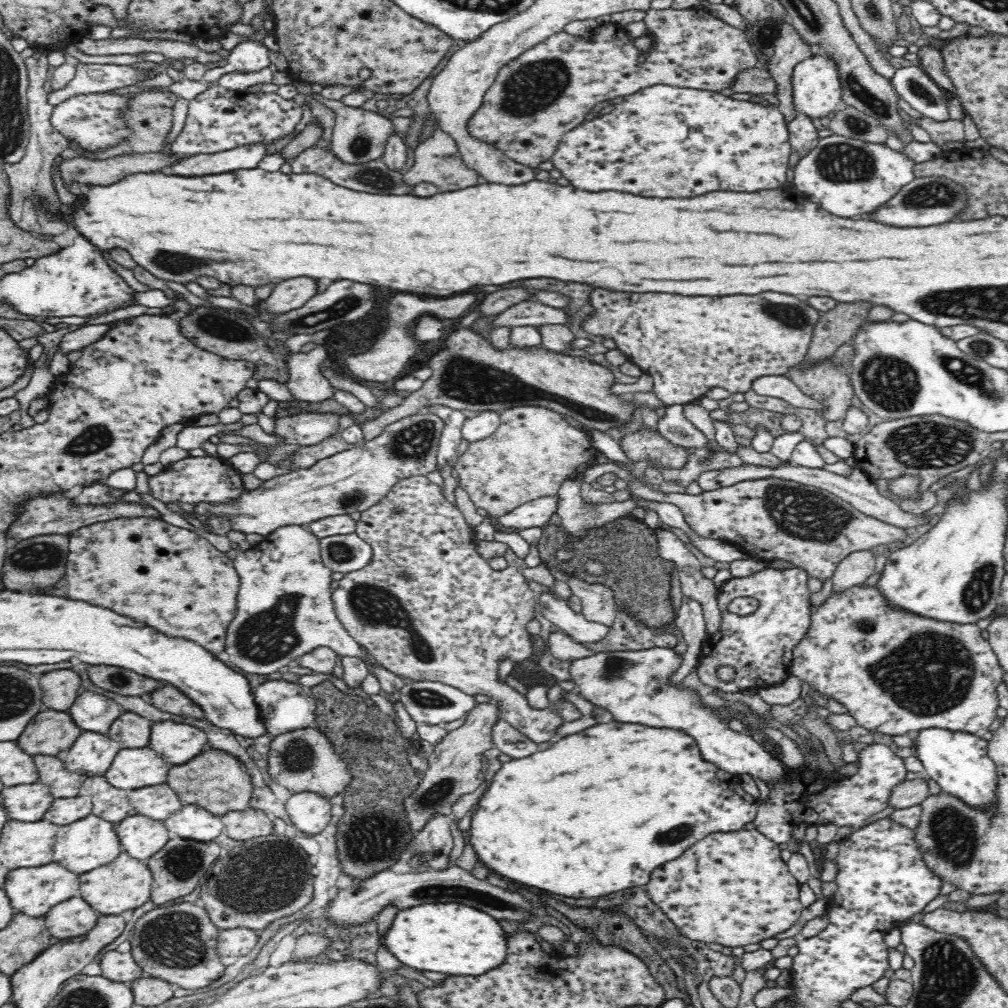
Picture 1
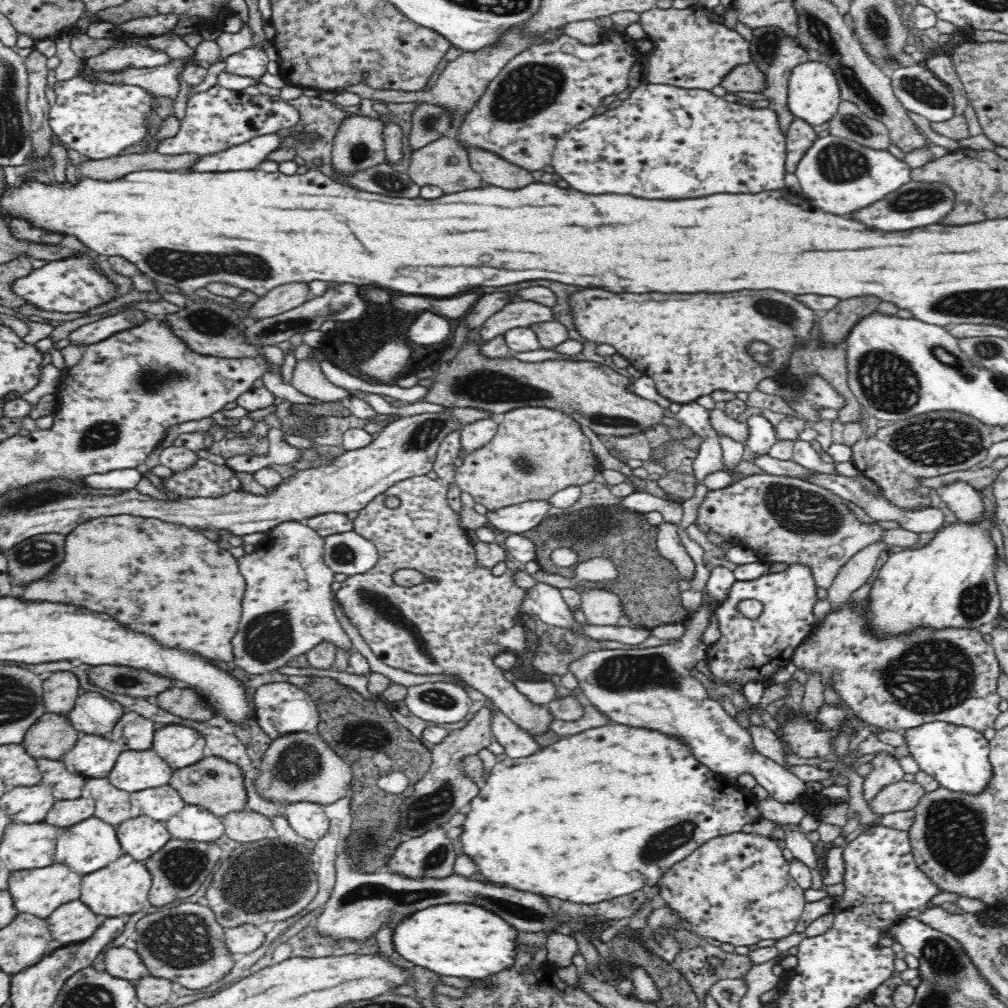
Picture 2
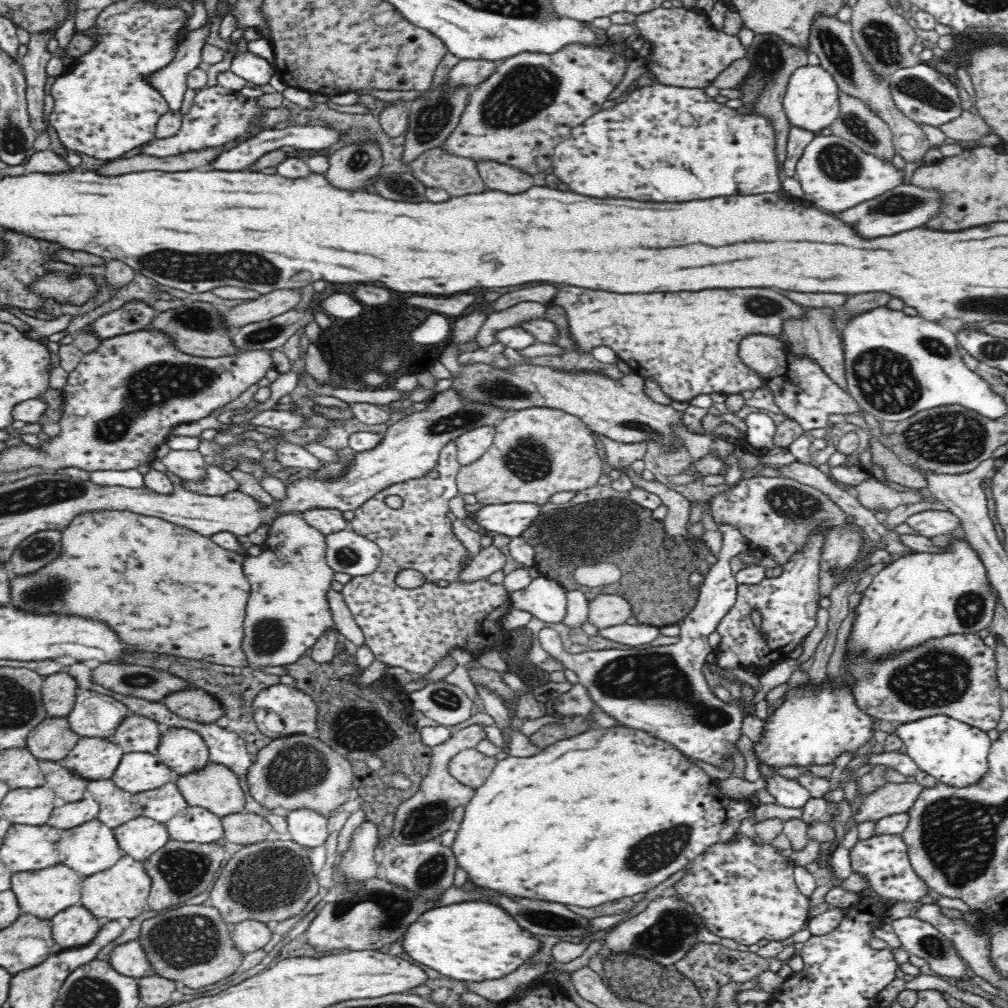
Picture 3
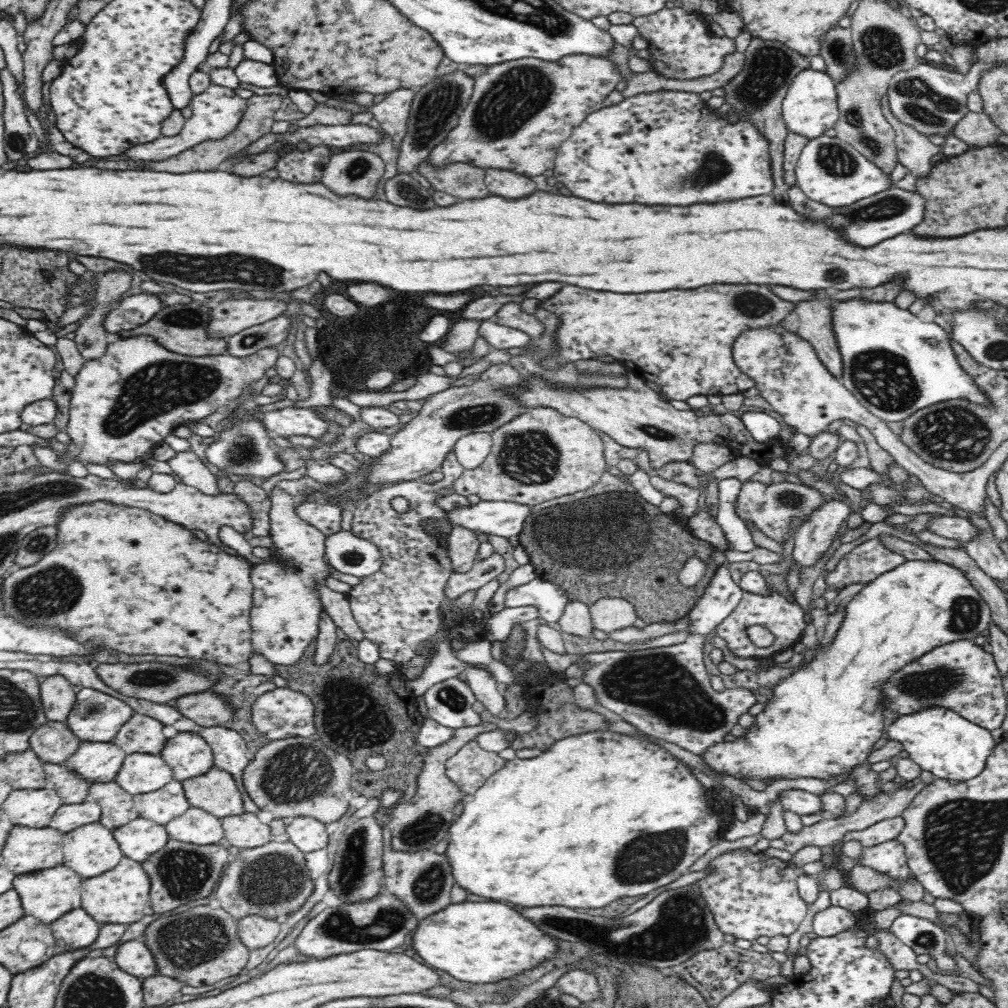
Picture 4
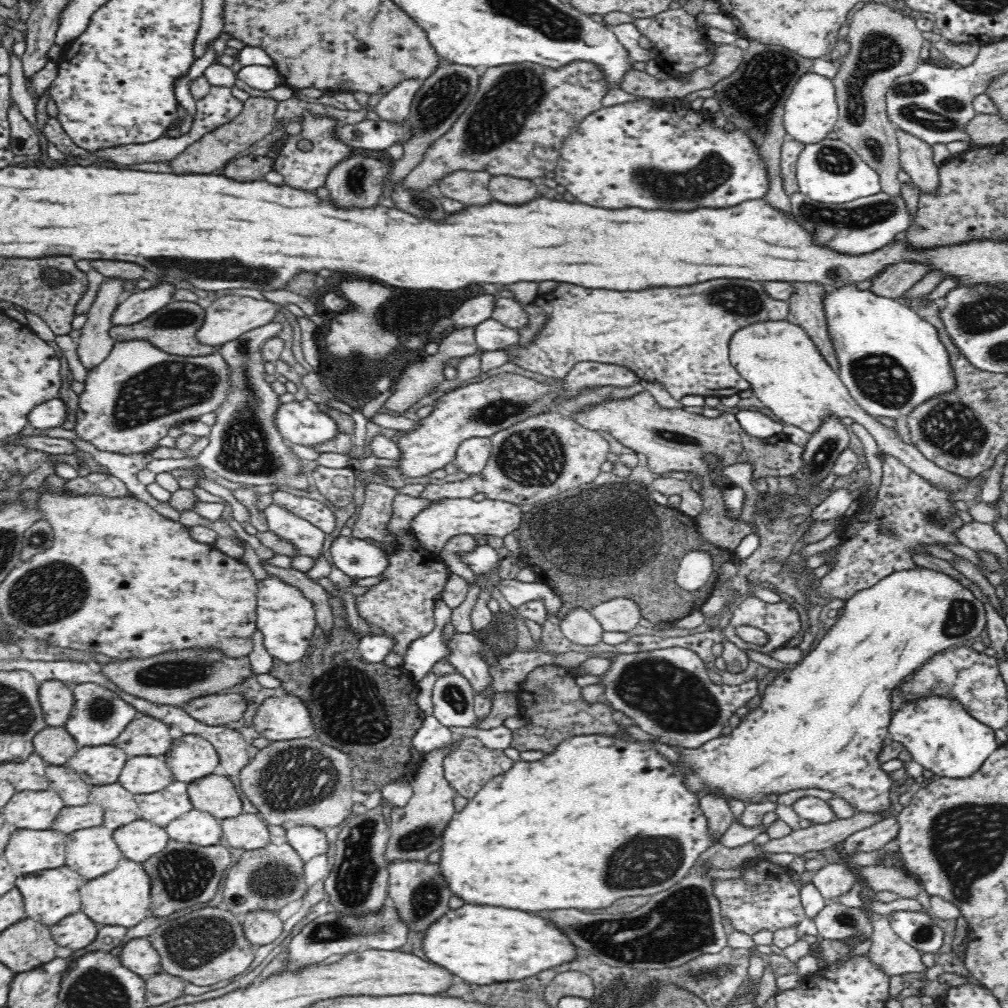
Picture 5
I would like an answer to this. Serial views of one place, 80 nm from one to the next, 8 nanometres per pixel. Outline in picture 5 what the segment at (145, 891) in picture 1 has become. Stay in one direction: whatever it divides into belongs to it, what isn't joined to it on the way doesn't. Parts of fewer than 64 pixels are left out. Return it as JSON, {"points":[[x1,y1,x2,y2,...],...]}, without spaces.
{"points":[[123,858,118,866,81,887,81,910,96,924,127,929,151,916,151,880,143,863]]}

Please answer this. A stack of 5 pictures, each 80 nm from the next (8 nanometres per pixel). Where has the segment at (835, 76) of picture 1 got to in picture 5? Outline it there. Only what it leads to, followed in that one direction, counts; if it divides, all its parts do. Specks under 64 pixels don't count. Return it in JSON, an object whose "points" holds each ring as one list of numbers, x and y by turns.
{"points":[[808,72,798,78,792,92,785,99,783,123,789,137,803,142,804,145,814,144,827,138,828,132,834,131,838,115,839,108,833,79]]}

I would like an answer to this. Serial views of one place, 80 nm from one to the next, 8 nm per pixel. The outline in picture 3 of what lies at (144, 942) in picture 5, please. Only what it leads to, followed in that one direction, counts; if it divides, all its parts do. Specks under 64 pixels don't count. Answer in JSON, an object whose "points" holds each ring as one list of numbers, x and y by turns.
{"points":[[137,940,116,946,110,952,108,963,114,971,130,978,139,979,155,975,148,962,148,957,146,957]]}

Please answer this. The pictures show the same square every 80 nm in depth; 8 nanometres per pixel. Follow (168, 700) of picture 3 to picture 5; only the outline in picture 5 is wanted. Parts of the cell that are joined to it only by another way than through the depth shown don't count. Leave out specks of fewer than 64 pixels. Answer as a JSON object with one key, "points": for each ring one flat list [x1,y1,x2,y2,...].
{"points":[[225,691,194,698,181,707,190,717,206,725,226,725,233,720,240,723,247,701,244,693]]}

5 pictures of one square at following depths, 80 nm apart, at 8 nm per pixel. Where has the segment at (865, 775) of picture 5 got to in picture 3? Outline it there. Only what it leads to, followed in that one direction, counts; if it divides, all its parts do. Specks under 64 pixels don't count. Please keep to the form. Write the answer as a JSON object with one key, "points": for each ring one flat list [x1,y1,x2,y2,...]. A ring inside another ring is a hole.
{"points":[[966,537,951,540,938,553,900,556,880,569,864,591,847,646,878,660,896,650,910,650,928,638,978,633,991,625,998,604,993,592,986,566],[825,685,819,691,811,692,809,688,791,690,785,702,765,720,765,732,760,743,755,744,759,762,765,762,774,768,784,766,809,766,811,769,818,764,831,764,840,756,840,752,856,752,862,744,872,738,874,719,860,711,850,693,849,686,842,686,838,690,829,690]]}

